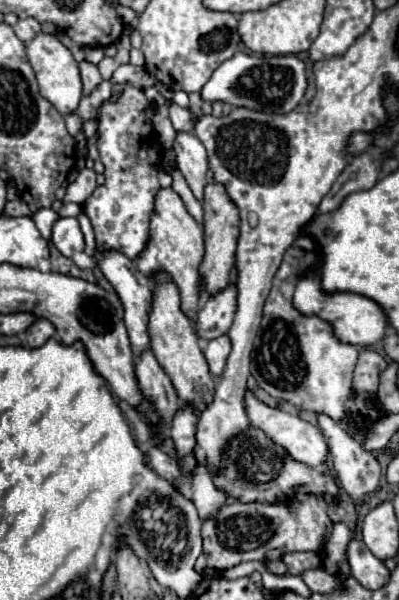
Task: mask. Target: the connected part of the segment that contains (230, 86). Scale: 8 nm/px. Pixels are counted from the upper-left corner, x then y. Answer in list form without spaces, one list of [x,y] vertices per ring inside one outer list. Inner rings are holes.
[[[236,53],[232,59],[216,67],[214,75],[206,81],[200,95],[208,103],[222,101],[232,107],[250,107],[252,111],[278,111],[280,115],[286,115],[286,111],[298,107],[306,93],[306,87],[306,67],[296,55],[254,57],[248,53]]]

